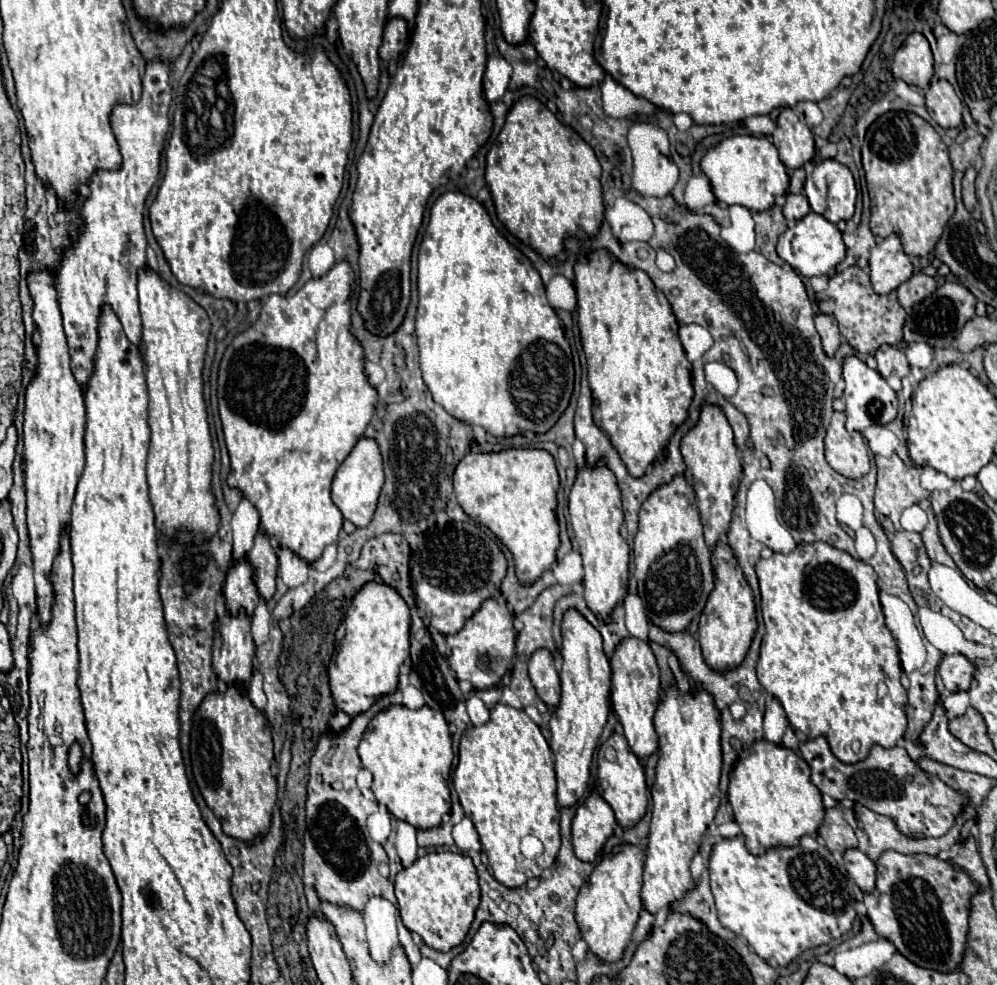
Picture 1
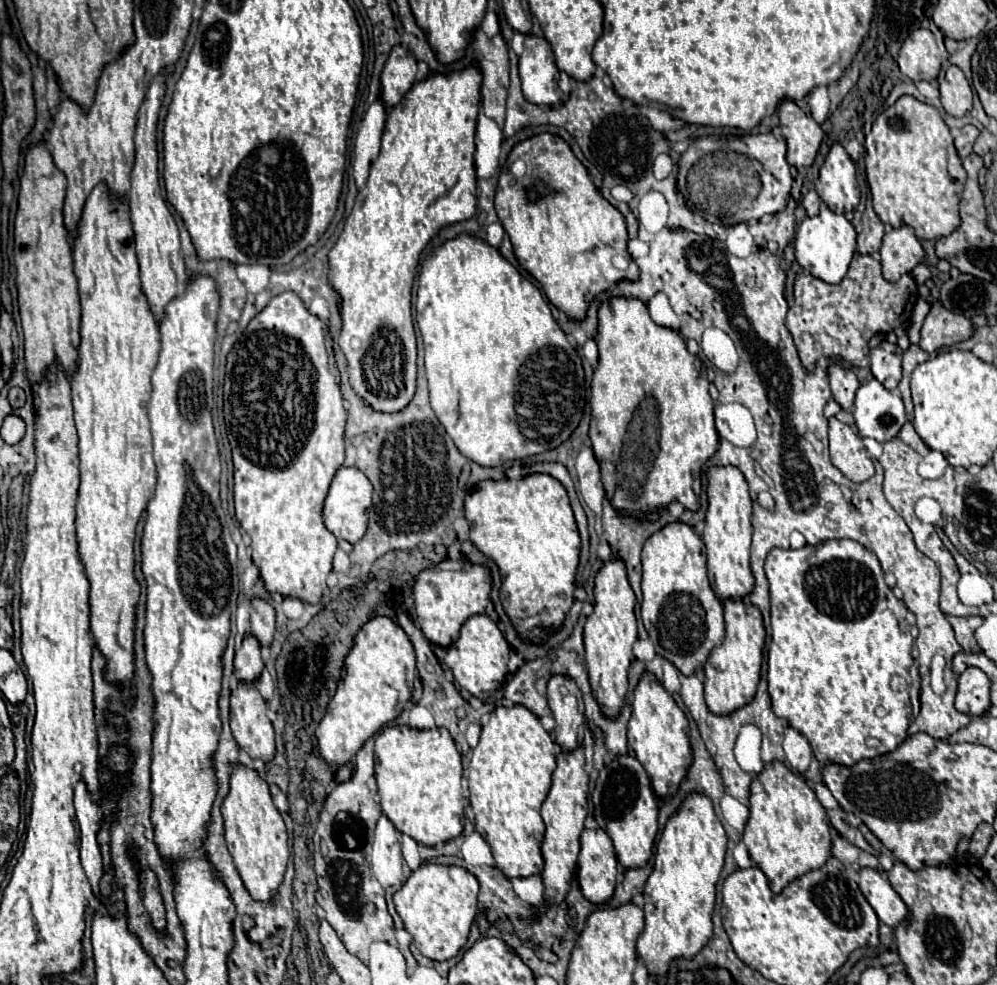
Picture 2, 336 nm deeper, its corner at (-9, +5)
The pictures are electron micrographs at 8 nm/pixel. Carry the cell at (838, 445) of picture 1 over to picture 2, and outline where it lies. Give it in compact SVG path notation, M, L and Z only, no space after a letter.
M835 417L829 419L829 453L831 463L853 483L863 483L875 473L863 439L853 427Z

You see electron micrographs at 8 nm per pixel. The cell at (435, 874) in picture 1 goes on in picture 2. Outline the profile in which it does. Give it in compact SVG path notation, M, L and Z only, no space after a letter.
M423 863L415 869L403 887L393 895L399 917L405 929L415 937L415 945L423 955L435 961L447 961L465 947L471 925L477 917L479 881L473 873L459 865Z

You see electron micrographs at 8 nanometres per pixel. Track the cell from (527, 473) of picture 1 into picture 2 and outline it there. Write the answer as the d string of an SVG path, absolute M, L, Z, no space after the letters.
M531 473L521 479L485 479L465 495L465 517L471 527L471 541L487 557L495 559L503 577L501 603L523 639L545 641L547 633L561 627L573 603L575 573L579 563L579 531L565 487L547 473Z

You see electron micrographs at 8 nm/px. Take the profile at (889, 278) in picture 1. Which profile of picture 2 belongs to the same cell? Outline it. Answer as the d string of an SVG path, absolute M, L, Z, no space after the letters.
M909 225L885 233L879 253L881 253L883 277L891 283L897 281L901 275L911 273L911 269L919 265L925 257L923 247Z

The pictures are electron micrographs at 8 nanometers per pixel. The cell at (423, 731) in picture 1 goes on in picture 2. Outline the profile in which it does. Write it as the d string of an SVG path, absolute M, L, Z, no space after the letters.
M385 727L375 739L375 777L383 813L417 843L437 845L463 831L463 763L447 729Z

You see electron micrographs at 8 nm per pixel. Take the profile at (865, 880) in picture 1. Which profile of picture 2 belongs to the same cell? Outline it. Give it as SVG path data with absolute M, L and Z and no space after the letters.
M863 867L859 875L859 887L875 909L877 917L889 927L897 927L897 923L901 923L901 919L905 919L907 915L907 907L901 897L877 869Z

